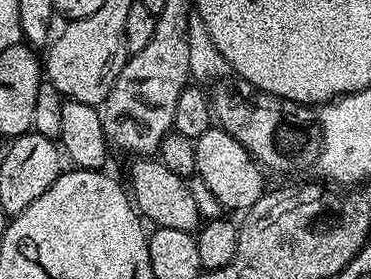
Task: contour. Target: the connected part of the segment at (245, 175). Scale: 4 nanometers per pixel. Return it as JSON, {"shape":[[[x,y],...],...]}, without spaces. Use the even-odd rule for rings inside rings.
{"shape":[[[210,128],[203,132],[203,136],[195,139],[195,164],[196,174],[203,176],[204,182],[211,187],[211,193],[226,211],[250,210],[267,192],[266,171],[249,155],[247,148],[243,148],[243,144],[235,140],[235,136],[220,128]]]}

